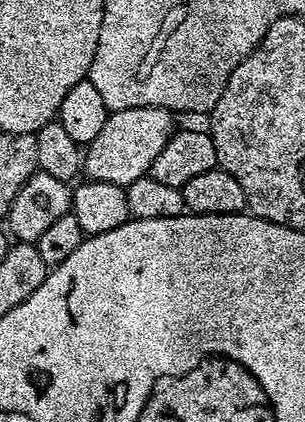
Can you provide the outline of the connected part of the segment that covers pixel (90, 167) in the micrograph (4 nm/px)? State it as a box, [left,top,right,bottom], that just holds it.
[83,107,175,186]

